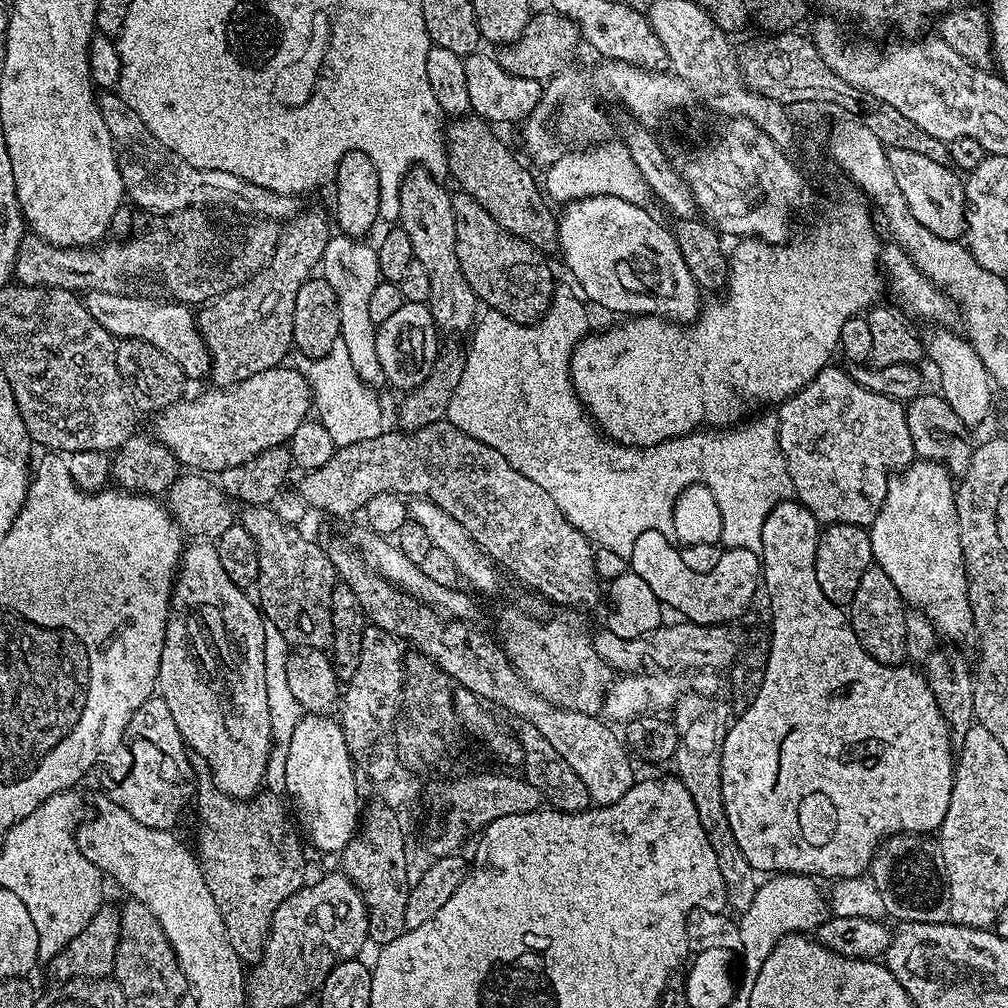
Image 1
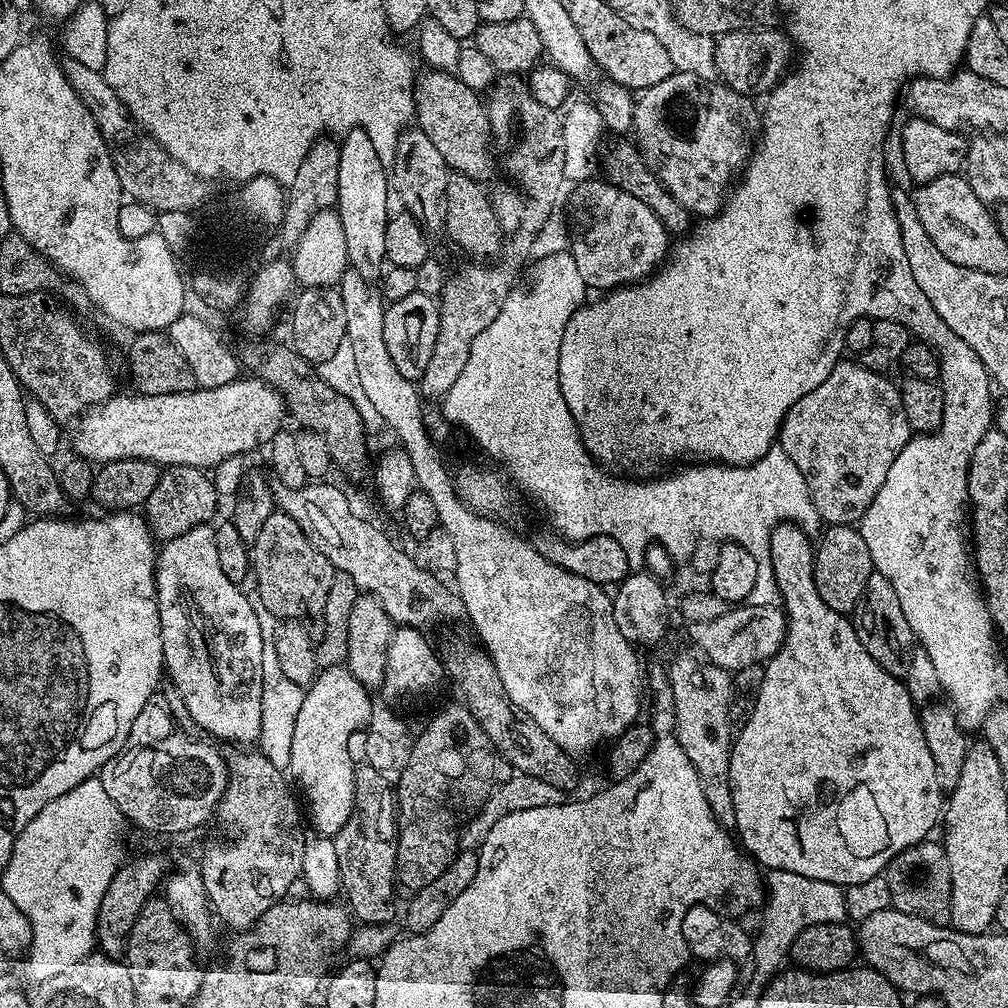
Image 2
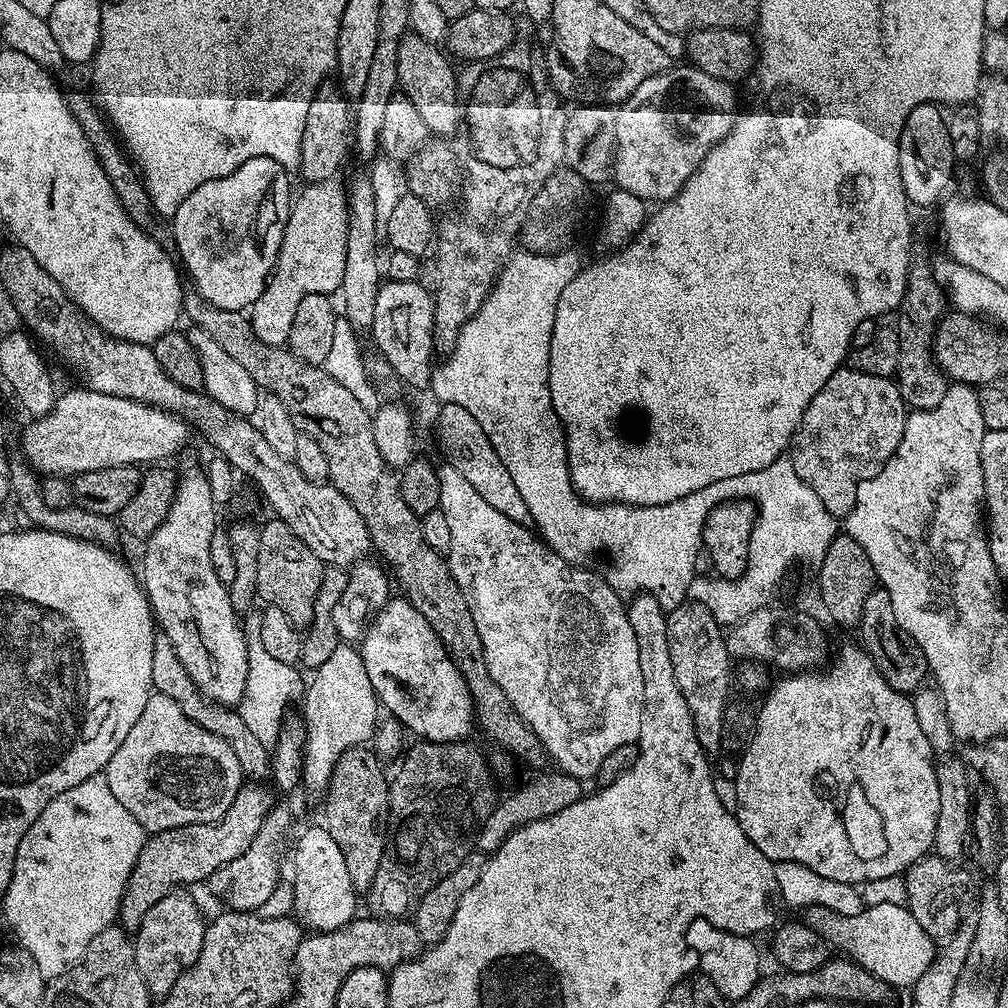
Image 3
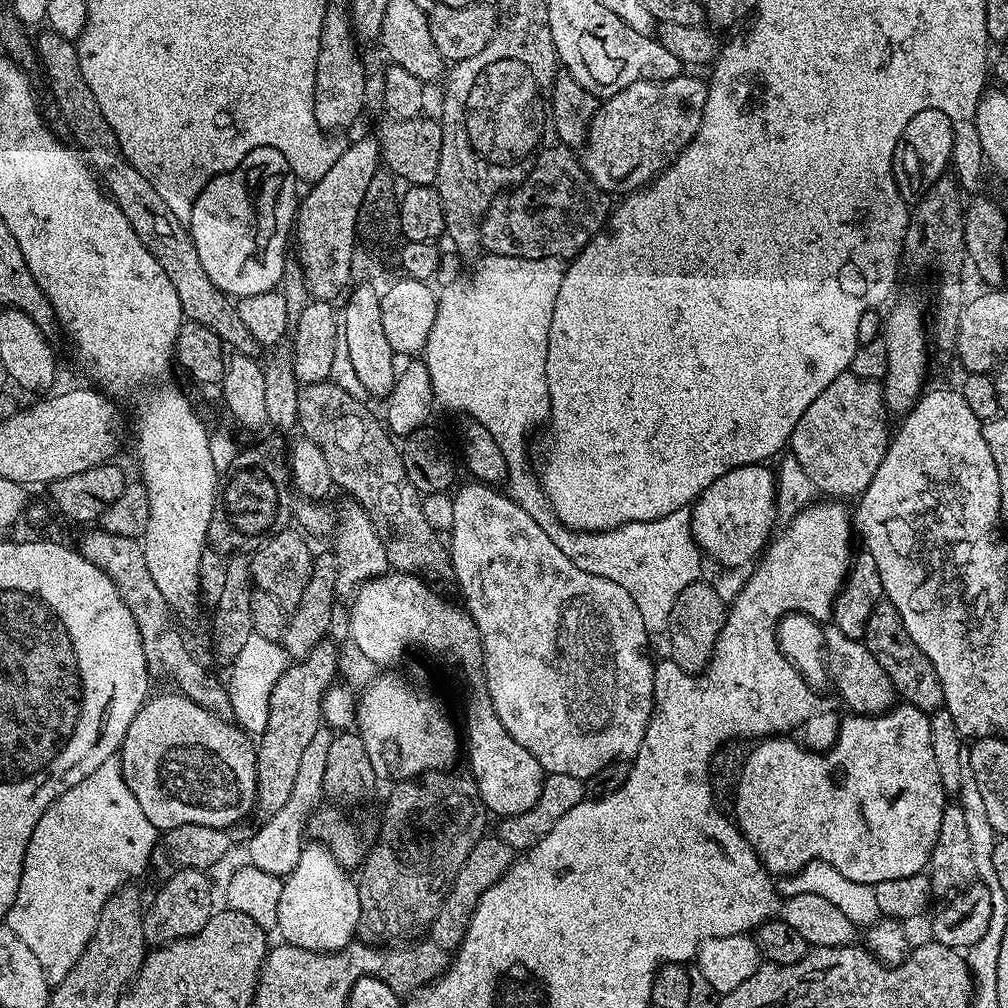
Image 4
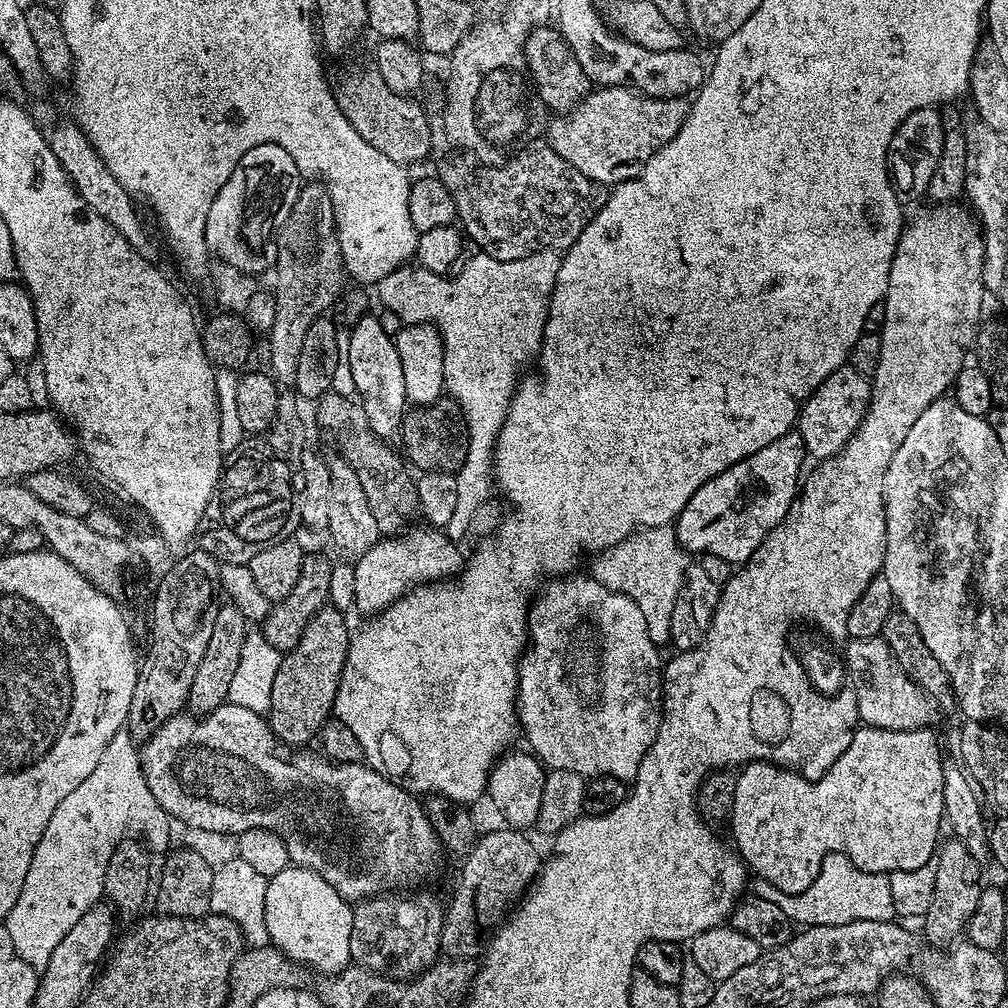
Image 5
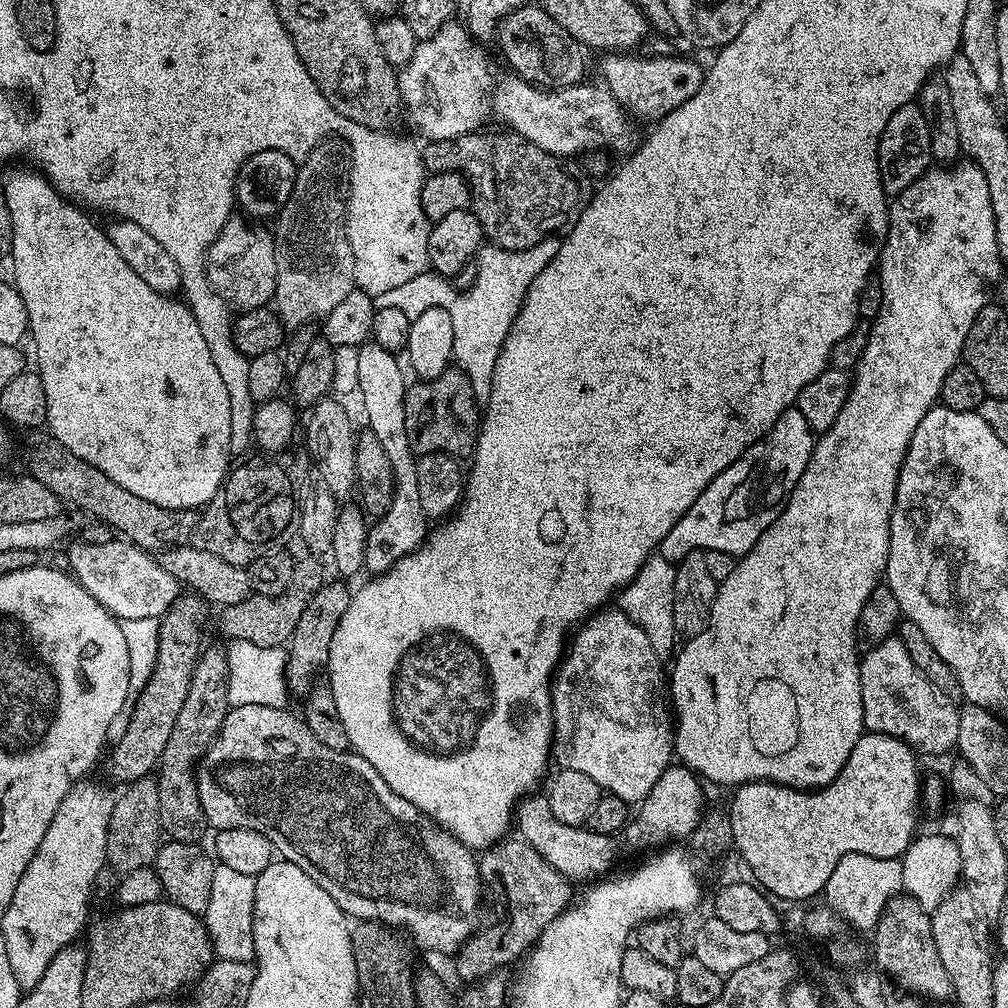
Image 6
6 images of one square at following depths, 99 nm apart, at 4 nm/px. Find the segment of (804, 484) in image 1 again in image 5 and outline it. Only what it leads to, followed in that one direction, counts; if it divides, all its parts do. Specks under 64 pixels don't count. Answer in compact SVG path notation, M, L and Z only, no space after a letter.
M845 366L834 370L822 386L818 386L798 408L798 431L804 451L813 461L819 462L837 456L850 442L854 430L862 422L862 418L868 413L868 403L872 400L872 382L869 377L858 374L851 366Z

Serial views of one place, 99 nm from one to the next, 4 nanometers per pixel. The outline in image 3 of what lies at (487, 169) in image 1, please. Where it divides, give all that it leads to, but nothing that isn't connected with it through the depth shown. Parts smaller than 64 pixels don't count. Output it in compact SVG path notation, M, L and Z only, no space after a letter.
M415 34L404 36L398 46L397 78L403 95L408 96L418 114L422 114L422 122L426 122L429 133L436 138L452 138L448 136L458 132L462 124L458 72L452 69L453 61L440 50L437 45L427 44Z

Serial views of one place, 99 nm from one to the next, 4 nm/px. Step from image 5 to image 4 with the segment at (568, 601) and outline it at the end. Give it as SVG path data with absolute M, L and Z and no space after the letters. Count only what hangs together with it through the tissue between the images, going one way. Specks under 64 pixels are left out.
M483 482L461 483L452 496L454 506L454 526L450 533L450 555L452 557L452 574L455 583L460 583L460 592L464 595L463 603L466 611L478 626L484 642L484 684L492 699L494 710L506 726L506 730L518 742L518 746L526 746L534 758L548 774L570 774L570 778L586 781L597 774L603 767L616 761L631 761L642 746L642 738L646 734L648 720L652 716L652 695L654 694L654 670L656 664L648 657L648 627L642 622L642 614L638 614L638 606L634 606L634 598L618 586L618 582L610 582L610 578L602 578L598 574L586 574L586 570L578 570L554 542L550 542L550 534L518 506L511 495L503 491L495 492L495 487Z

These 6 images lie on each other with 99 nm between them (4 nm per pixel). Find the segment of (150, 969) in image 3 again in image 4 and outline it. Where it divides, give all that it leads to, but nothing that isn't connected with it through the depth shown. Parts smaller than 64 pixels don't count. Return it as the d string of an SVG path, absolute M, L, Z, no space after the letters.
M178 868L156 892L152 904L147 905L144 913L144 939L149 945L159 946L198 934L202 926L212 917L212 891L214 885L209 873L199 868Z

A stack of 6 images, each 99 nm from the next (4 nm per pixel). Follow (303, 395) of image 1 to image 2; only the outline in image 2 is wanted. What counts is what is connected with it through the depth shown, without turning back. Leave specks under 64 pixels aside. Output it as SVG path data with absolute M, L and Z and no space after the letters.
M238 378L226 386L198 388L182 394L154 394L153 396L121 396L115 394L102 404L89 408L75 421L76 433L72 436L72 448L81 460L108 464L112 460L149 460L161 466L177 464L212 470L223 460L232 460L243 452L252 452L259 444L267 445L272 436L281 431L280 423L286 420L284 399L255 378Z

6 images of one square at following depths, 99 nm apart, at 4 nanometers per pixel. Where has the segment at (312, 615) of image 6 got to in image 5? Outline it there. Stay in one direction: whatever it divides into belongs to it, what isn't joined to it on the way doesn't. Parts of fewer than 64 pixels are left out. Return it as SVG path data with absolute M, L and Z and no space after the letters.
M326 606L318 610L318 614L314 614L314 618L306 622L306 630L302 630L302 638L298 638L298 646L281 655L278 674L274 674L274 690L270 690L270 706L266 713L267 722L279 743L289 746L311 745L308 743L311 740L313 743L319 737L321 728L333 715L350 643L348 624L344 620L347 620L345 613L339 612L337 608Z

